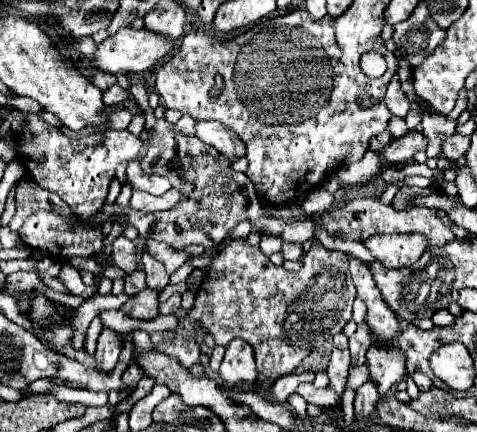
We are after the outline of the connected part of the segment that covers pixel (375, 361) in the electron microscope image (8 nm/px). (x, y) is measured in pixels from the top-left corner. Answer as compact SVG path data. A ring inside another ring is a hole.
M372 345L366 353L366 359L370 367L370 379L378 385L380 397L384 397L392 385L408 375L406 355L400 353L396 345L390 345L390 349L382 349L382 345Z

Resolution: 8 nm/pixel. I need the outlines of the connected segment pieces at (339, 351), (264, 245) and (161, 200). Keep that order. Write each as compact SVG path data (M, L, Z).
M344 333L334 335L334 349L330 355L330 365L328 365L328 377L330 377L330 387L342 395L348 379L348 367L350 367L350 351L348 351L348 337Z
M262 237L262 241L260 241L260 249L262 249L262 253L264 255L272 255L272 253L276 253L276 251L280 251L282 249L282 243L284 241L278 241L278 237Z
M170 189L162 197L154 197L154 195L144 193L144 191L132 191L132 209L146 211L146 213L166 211L166 209L172 209L172 205L178 205L180 197L182 195L178 189Z

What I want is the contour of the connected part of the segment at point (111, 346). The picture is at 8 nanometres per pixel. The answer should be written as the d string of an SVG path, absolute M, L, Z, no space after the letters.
M102 329L100 337L98 337L98 347L96 347L96 369L110 373L116 363L118 363L118 355L120 355L120 345L122 345L122 337L112 331L112 329Z

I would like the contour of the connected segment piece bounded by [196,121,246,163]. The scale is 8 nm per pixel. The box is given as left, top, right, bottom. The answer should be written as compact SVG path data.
M198 121L196 123L196 133L198 137L212 145L214 149L218 149L224 157L228 157L228 161L232 163L238 157L246 155L246 145L244 141L230 129L226 129L222 123L218 121Z

